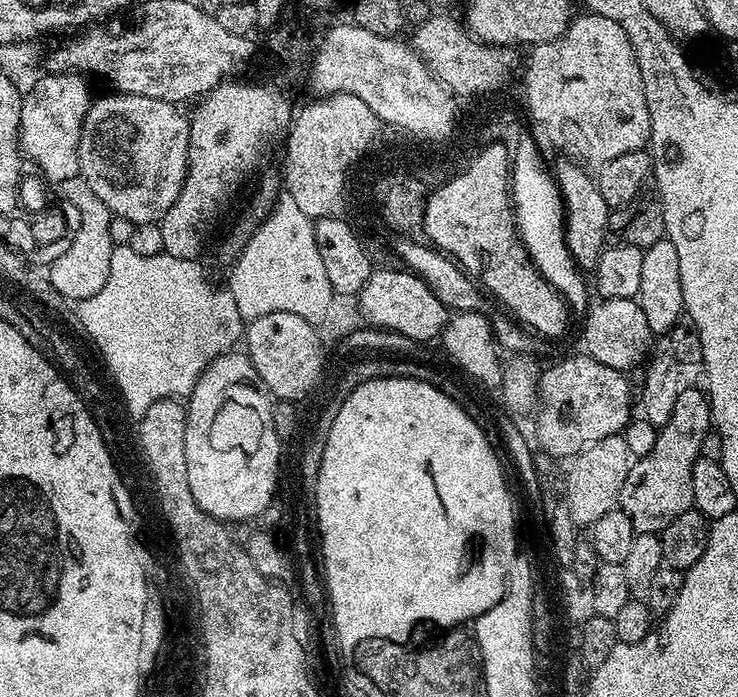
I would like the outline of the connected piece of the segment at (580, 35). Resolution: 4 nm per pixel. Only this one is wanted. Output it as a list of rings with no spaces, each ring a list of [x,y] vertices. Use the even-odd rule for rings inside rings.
[[[589,12],[583,13],[583,15],[584,16],[577,15],[571,24],[569,24],[567,30],[558,38],[552,39],[550,42],[537,44],[531,49],[532,54],[526,66],[524,84],[526,86],[528,108],[547,140],[556,149],[561,151],[561,155],[564,155],[573,163],[579,164],[585,172],[595,174],[602,170],[602,166],[606,162],[612,161],[614,158],[618,158],[620,154],[645,149],[647,144],[651,141],[652,131],[650,130],[649,107],[646,106],[645,90],[642,86],[641,71],[638,69],[636,52],[633,50],[631,42],[629,42],[629,36],[624,30],[622,30],[622,26],[618,26],[618,24],[611,21],[610,18],[602,18],[601,15]]]

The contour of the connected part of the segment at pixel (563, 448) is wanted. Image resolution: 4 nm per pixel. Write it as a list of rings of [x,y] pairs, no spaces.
[[[587,354],[572,356],[569,360],[560,360],[543,369],[539,377],[538,411],[535,413],[537,438],[535,443],[548,456],[568,456],[575,458],[582,450],[594,446],[594,442],[602,442],[602,438],[610,438],[623,433],[630,417],[633,415],[634,392],[628,385],[627,375],[618,369],[611,369],[602,362],[593,360]]]

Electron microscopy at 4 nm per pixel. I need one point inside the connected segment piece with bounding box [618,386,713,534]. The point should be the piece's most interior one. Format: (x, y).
(658, 485)

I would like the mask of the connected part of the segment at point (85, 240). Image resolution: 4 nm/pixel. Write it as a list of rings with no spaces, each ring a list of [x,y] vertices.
[[[80,176],[61,181],[58,188],[67,200],[65,203],[78,212],[80,222],[77,218],[75,236],[71,239],[64,257],[54,261],[48,268],[48,281],[57,286],[58,293],[63,299],[70,298],[73,302],[79,302],[98,294],[109,277],[110,258],[114,247],[110,232],[112,213]]]

